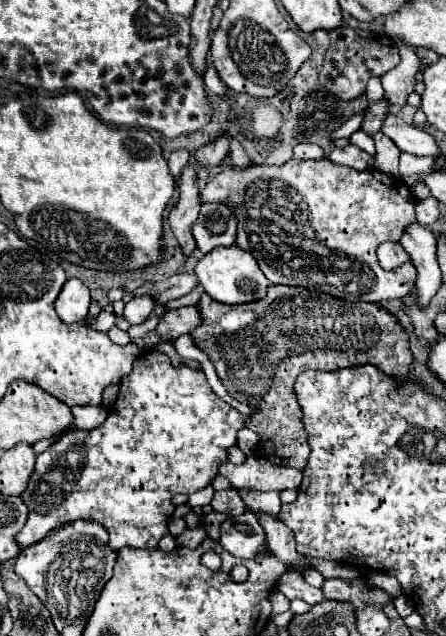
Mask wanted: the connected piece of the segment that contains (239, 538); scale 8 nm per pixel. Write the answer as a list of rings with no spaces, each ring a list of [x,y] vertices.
[[[246,511],[240,517],[228,517],[222,523],[220,545],[240,559],[266,557],[270,553],[264,527],[252,511]]]

